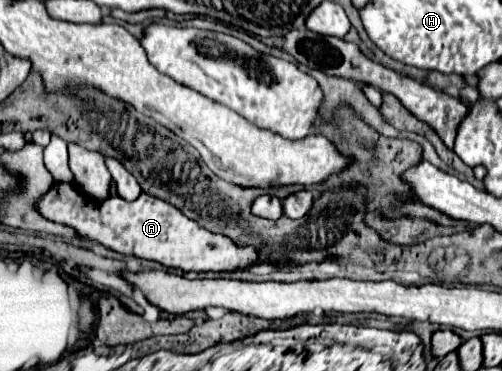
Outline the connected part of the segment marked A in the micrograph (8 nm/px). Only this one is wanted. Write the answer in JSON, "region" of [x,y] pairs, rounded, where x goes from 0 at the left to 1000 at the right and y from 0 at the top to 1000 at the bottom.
{"region":[[[108,493],[100,515],[72,547],[72,563],[88,590],[143,612],[163,644],[191,650],[243,687],[299,698],[343,725],[390,736],[466,730],[518,709],[514,677],[506,666],[478,666],[446,633],[426,633],[382,590],[367,585],[335,542],[311,536],[291,520],[283,520],[263,547],[239,536],[231,520],[223,520],[223,531],[207,542],[195,542],[163,520],[143,493]]]}

